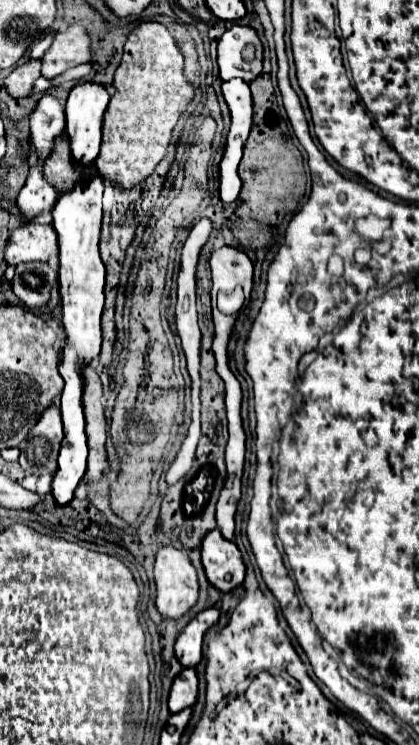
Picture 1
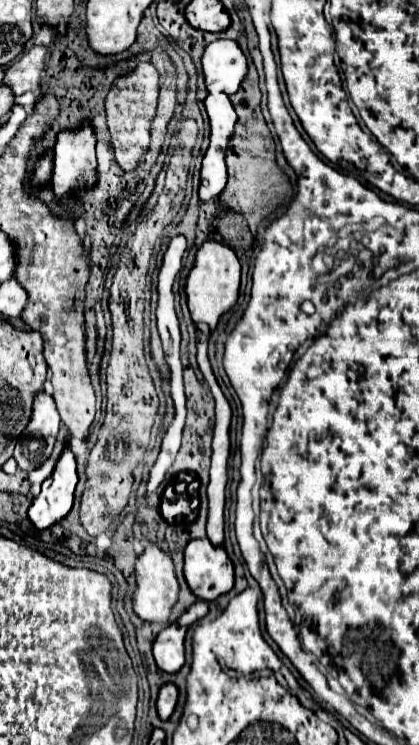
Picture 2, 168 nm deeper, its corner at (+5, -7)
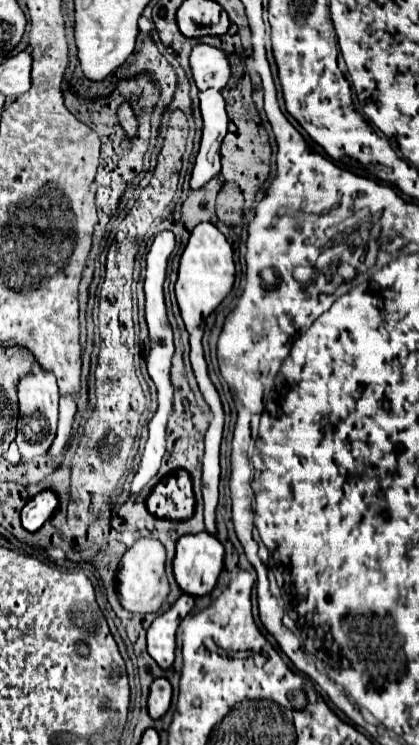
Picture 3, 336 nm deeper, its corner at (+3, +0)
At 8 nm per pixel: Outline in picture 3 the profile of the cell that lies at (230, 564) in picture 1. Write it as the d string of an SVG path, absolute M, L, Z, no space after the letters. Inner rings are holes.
M202 531L180 537L172 571L182 593L192 597L208 595L214 589L222 567L224 547L214 535Z

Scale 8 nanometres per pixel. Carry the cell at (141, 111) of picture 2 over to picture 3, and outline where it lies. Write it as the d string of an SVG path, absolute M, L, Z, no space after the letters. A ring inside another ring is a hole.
M122 103L120 111L118 111L118 119L120 119L124 131L126 131L130 137L134 137L138 123L136 123L136 115L134 115L134 111L128 107L128 103Z

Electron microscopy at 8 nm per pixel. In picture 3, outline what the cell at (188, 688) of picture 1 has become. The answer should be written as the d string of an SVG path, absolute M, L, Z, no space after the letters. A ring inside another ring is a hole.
M160 677L160 679L154 679L152 685L150 685L150 695L148 695L148 715L152 719L160 719L168 707L170 707L170 699L172 699L172 687L170 683Z

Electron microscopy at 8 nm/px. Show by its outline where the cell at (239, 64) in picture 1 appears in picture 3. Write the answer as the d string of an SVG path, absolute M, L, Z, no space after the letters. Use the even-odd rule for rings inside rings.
M196 45L190 53L190 69L200 91L222 89L230 79L230 63L222 49L210 45Z

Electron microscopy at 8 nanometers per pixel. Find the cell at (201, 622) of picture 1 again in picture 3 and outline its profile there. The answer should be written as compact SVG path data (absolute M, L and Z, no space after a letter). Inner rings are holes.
M180 595L180 599L166 613L156 617L148 629L148 653L162 669L170 669L174 663L176 629L194 607L194 601L192 595Z

